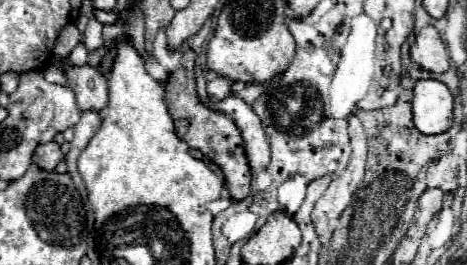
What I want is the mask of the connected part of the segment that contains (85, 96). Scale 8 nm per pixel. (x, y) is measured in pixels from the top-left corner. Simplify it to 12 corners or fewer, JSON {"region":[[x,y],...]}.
{"region":[[49,62],[69,78],[81,110],[107,106],[107,78],[99,66]]}

